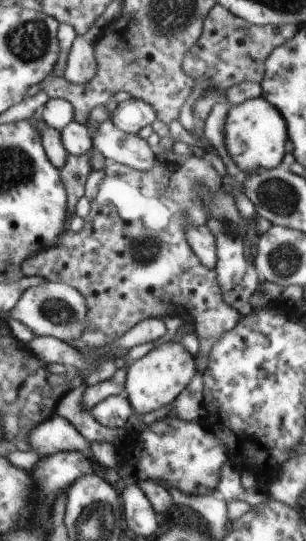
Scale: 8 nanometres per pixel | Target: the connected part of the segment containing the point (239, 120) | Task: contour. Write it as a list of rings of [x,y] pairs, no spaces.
[[[262,97],[231,107],[225,122],[225,149],[242,177],[257,170],[272,170],[280,166],[288,139],[286,127],[284,115]]]

